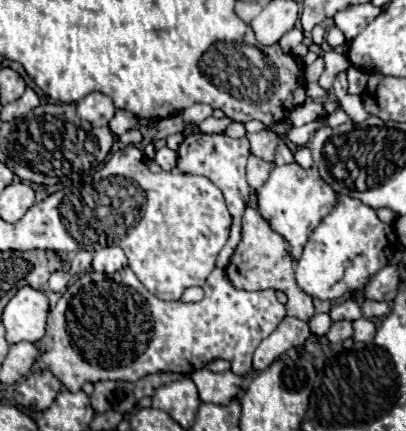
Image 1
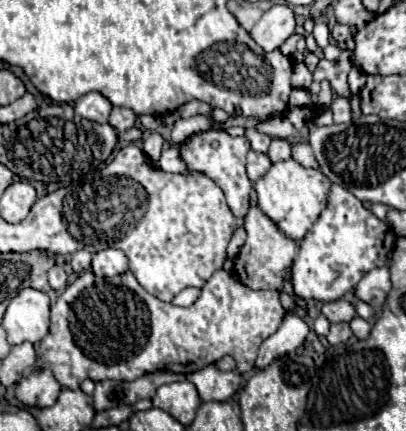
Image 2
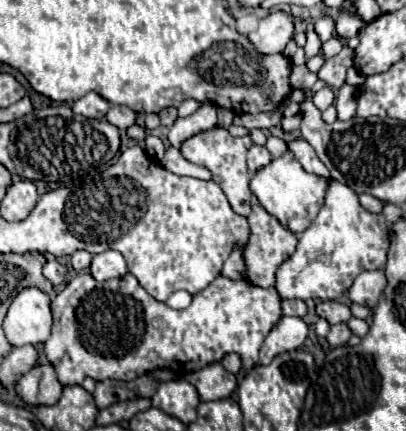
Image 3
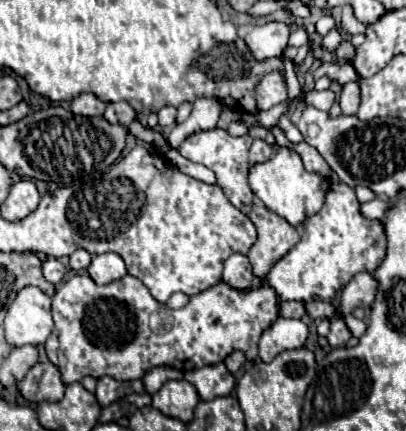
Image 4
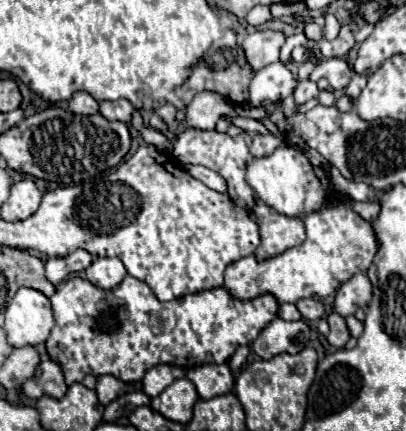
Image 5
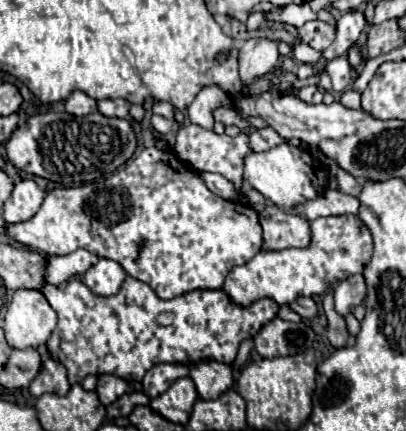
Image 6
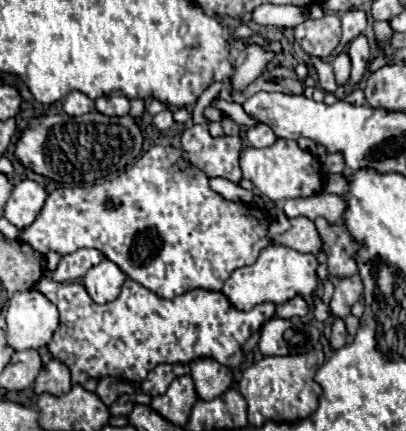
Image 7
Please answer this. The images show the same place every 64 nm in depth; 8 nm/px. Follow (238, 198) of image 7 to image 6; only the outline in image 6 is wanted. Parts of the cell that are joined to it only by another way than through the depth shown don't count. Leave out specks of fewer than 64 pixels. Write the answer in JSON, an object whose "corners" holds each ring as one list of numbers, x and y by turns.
{"corners":[[198,172,198,176,204,180,204,184,218,196,226,198,226,200,236,200,236,192,234,192,234,186,220,174,214,174,214,172]]}

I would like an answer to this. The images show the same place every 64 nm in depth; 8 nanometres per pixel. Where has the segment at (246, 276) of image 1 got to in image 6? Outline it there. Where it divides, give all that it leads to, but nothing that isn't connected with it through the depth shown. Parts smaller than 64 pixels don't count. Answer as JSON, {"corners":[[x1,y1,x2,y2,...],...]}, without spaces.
{"corners":[[274,204,258,212,258,218,264,230,262,250,284,250,310,244,310,224,304,218,280,210]]}

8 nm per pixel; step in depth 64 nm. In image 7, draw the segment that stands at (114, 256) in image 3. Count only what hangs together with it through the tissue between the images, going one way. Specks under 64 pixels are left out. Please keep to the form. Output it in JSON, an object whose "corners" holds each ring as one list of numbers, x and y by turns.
{"corners":[[102,260,98,266,92,266,84,276,84,286,94,302,104,304,114,300,120,294,124,284,124,272,110,260]]}

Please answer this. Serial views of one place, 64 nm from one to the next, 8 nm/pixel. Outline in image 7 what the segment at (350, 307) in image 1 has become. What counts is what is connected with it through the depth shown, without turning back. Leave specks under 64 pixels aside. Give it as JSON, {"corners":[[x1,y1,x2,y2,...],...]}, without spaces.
{"corners":[[296,296,292,300,288,300,286,304,280,304,276,308,276,316,278,318,292,318,292,316,306,316,310,312,310,304,302,298,302,296]]}

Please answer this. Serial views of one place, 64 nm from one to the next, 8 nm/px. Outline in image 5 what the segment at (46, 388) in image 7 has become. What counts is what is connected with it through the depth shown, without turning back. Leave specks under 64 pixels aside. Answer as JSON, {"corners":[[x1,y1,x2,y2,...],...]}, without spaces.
{"corners":[[52,360,40,362,40,376,38,374,32,376,22,388,24,388,28,398,52,396,56,400,60,400,68,390,60,366,56,362,52,362]]}

